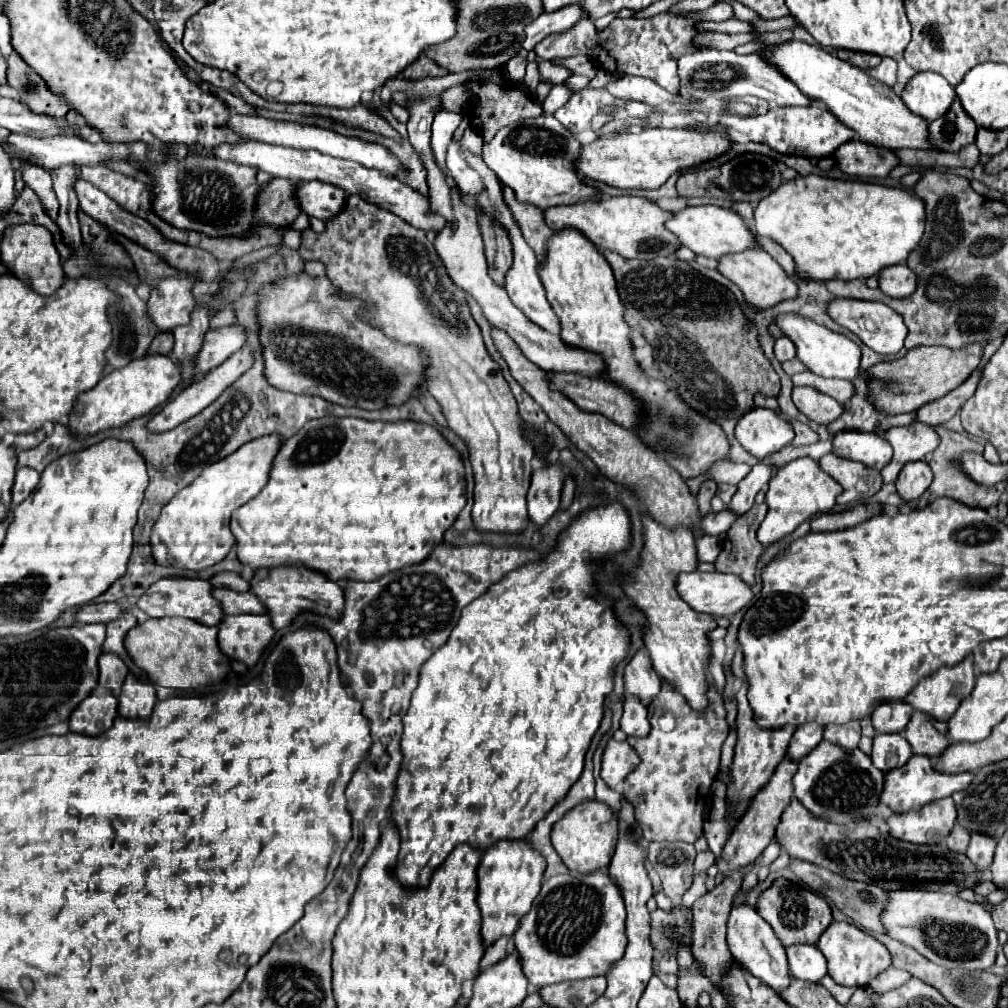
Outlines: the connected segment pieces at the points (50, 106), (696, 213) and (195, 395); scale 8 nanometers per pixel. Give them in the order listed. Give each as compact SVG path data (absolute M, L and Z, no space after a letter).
M14 52L8 58L8 84L18 92L18 100L24 102L36 114L48 114L54 118L64 118L68 114L68 104L60 96L52 96L48 86L28 64L24 64Z
M688 206L688 208L680 210L680 212L674 212L674 216L664 222L664 226L680 240L682 246L688 246L694 254L710 256L710 258L716 258L716 260L720 256L724 256L724 254L734 254L734 252L742 252L746 248L754 248L756 246L752 230L730 208Z
M240 348L240 350L238 350L236 354L232 354L232 358L228 358L224 364L220 364L220 366L214 368L214 370L210 370L202 380L192 382L192 384L190 384L186 390L182 390L174 400L170 400L170 402L162 408L162 412L156 414L156 416L150 420L148 428L150 428L152 432L166 432L166 430L176 428L176 426L182 424L184 420L196 416L196 414L202 412L206 406L210 406L226 388L230 388L230 386L242 376L242 372L248 370L250 366L252 366L252 354L250 354L250 350L248 350L248 348Z

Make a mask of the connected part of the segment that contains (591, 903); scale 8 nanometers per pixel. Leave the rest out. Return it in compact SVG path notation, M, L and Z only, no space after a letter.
M596 870L592 874L564 874L544 880L542 890L532 904L532 910L528 912L528 916L524 916L520 928L514 934L516 952L520 956L522 972L528 978L530 988L606 976L612 964L622 958L626 948L624 920L624 900L620 900L620 892L616 892L616 884L608 880L606 870Z

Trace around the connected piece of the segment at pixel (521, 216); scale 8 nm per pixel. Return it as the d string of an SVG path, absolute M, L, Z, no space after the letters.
M504 188L504 200L506 200L508 208L512 210L512 216L516 218L526 242L536 252L538 264L542 264L546 258L548 240L552 236L552 230L544 224L544 212L532 204L518 202L510 188Z

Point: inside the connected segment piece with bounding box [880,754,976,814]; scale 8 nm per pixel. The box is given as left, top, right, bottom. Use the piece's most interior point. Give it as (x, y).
(909, 787)

